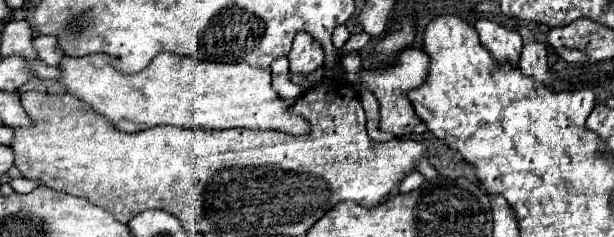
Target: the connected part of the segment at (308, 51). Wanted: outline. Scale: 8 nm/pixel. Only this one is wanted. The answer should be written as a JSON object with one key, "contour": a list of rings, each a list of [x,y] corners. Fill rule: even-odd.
{"contour":[[[301,31],[293,39],[293,49],[287,55],[289,57],[289,69],[291,73],[311,73],[317,67],[323,65],[323,49],[317,39],[313,39],[309,33]]]}

